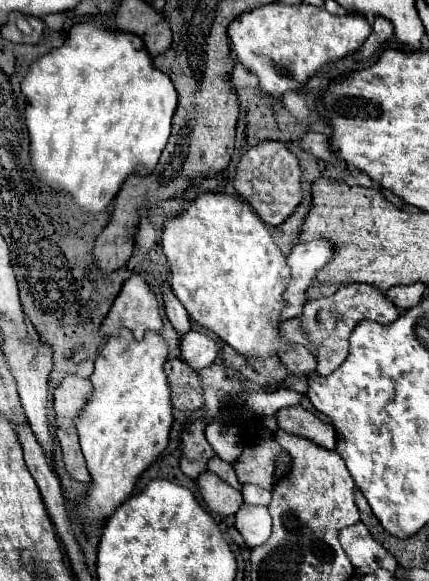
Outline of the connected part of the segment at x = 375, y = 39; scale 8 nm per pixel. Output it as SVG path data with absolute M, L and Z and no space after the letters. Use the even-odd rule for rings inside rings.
M376 17L374 25L372 25L372 33L370 33L370 37L364 41L359 51L362 52L362 54L360 54L361 57L357 57L356 60L361 60L363 57L370 57L370 55L372 55L378 47L382 47L384 41L388 41L392 35L394 35L394 27L390 25L390 21L384 19L384 17Z

